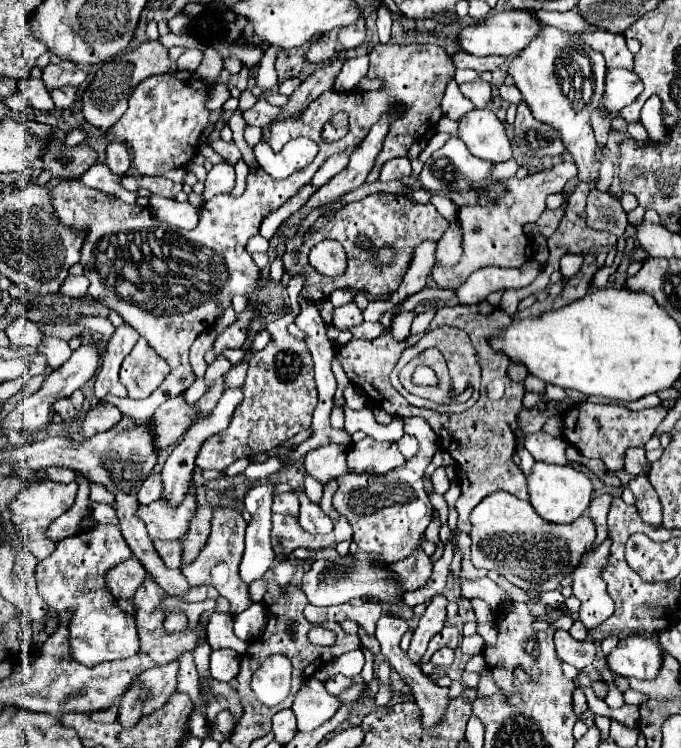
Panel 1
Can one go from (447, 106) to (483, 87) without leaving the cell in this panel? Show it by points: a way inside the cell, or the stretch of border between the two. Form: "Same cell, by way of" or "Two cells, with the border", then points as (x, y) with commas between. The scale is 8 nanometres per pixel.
Two cells, with the border (459, 85), (462, 94), (464, 94), (464, 96), (466, 96), (468, 100), (471, 100), (475, 104), (475, 109)

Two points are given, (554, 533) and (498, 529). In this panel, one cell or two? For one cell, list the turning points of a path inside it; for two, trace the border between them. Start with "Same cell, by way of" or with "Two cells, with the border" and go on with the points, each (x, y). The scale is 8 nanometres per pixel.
Same cell, by way of (498, 528)

